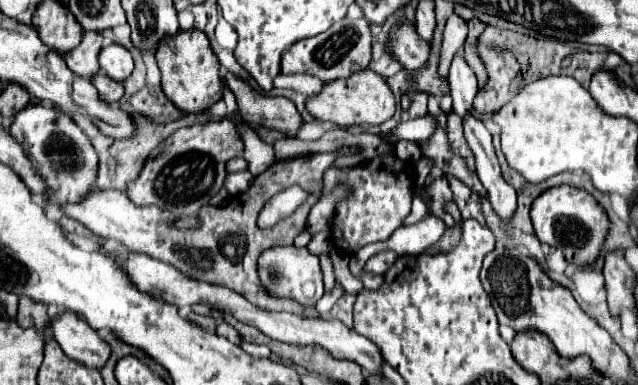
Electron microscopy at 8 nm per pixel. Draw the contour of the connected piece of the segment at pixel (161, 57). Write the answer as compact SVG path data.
M179 29L175 35L161 39L155 51L157 65L161 69L161 87L163 93L187 113L199 113L209 109L221 99L223 85L219 79L219 61L215 59L207 35L199 29Z

